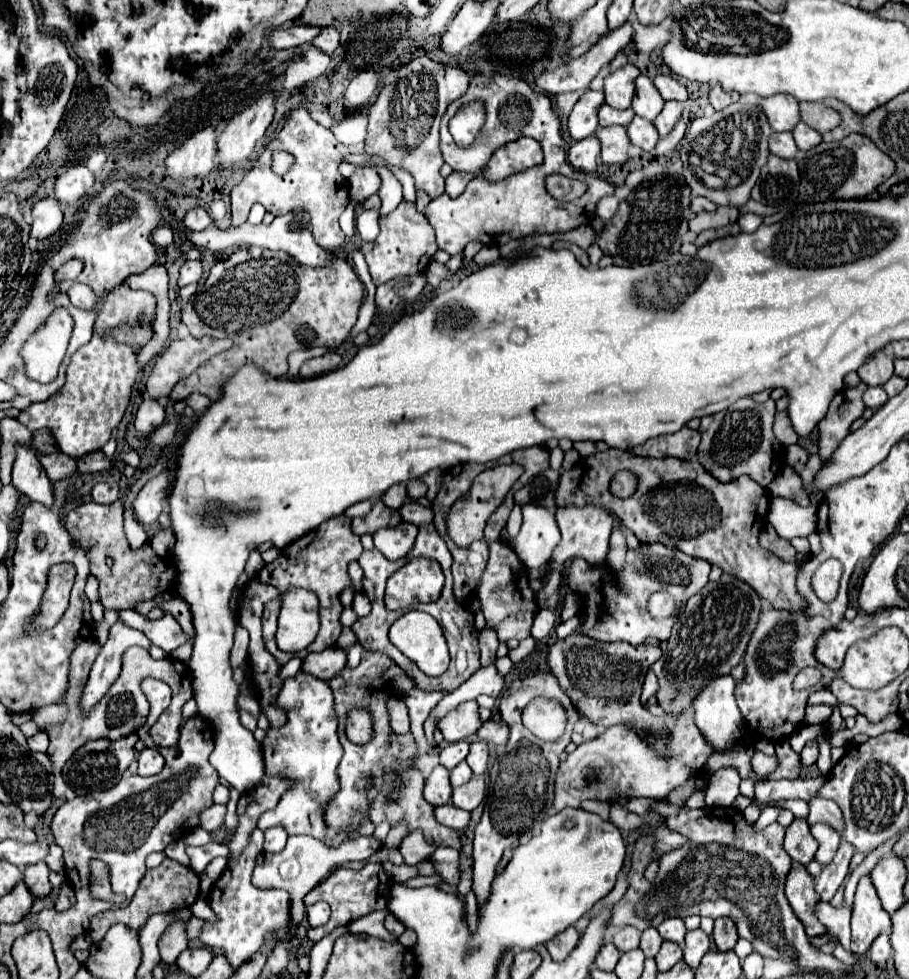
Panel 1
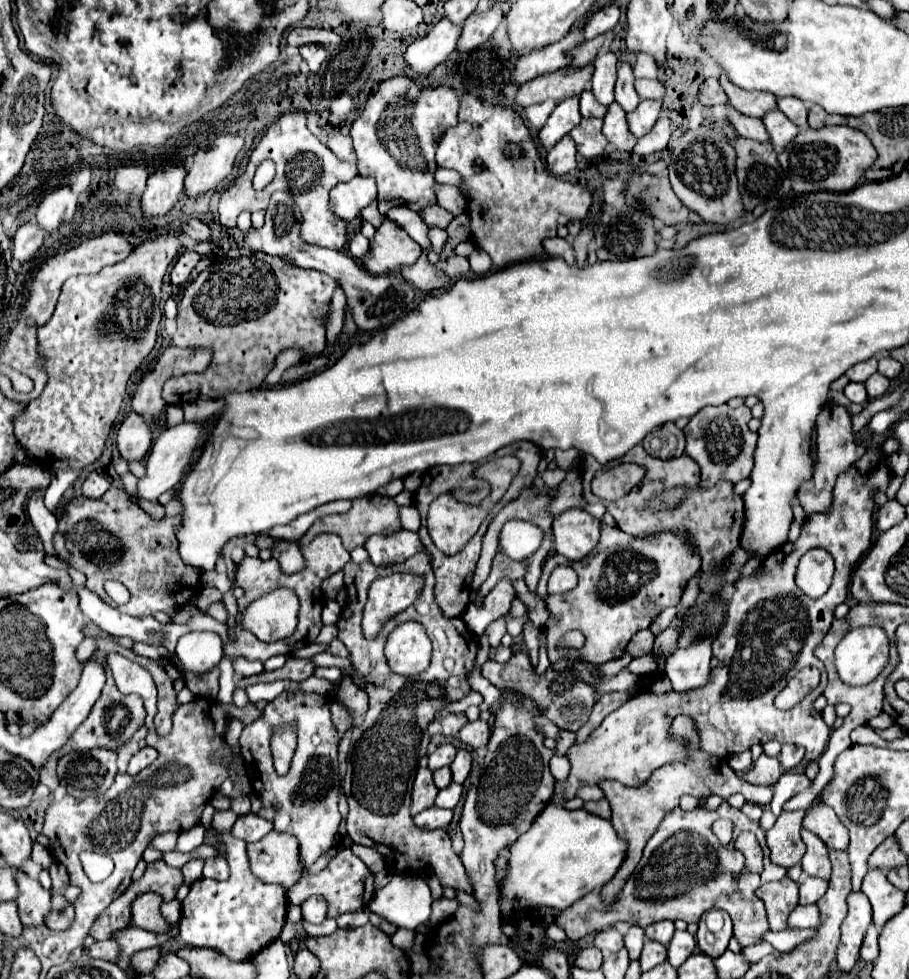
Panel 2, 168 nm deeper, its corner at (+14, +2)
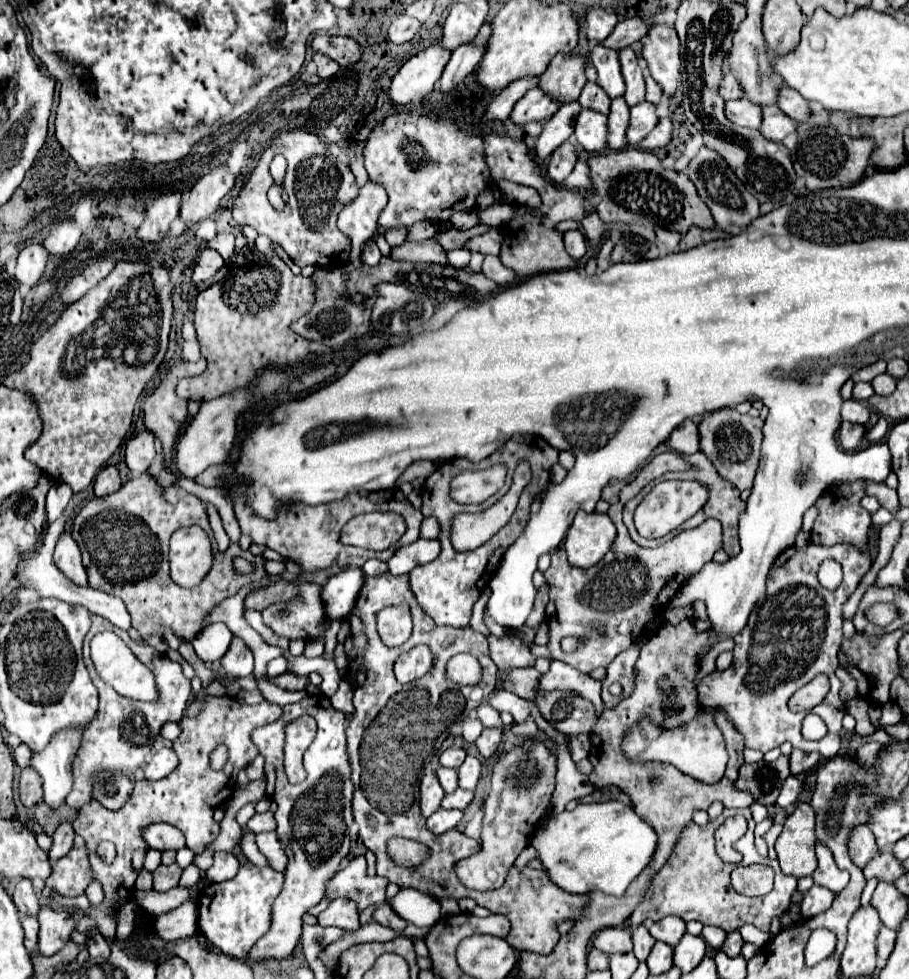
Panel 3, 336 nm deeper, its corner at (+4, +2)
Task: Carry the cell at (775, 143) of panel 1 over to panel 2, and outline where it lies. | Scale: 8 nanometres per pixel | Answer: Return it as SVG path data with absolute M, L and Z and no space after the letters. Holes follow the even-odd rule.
M732 107L728 109L726 117L728 117L728 123L734 127L734 131L740 133L740 137L748 137L748 139L754 139L754 141L768 141L768 133L764 129L762 119L742 115L740 111L736 111Z

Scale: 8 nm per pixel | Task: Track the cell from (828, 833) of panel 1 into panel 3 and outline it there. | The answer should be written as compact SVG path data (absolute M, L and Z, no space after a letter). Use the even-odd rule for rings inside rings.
M820 841L816 843L816 857L818 857L818 867L812 875L814 883L830 889L832 893L842 891L848 885L848 873L838 869L830 849L826 849L826 845L822 845Z

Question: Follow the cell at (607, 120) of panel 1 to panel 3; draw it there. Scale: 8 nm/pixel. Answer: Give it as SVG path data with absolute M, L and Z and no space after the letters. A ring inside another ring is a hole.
M586 83L580 97L578 97L578 103L584 109L594 109L604 115L610 113L610 97L600 89L598 83Z

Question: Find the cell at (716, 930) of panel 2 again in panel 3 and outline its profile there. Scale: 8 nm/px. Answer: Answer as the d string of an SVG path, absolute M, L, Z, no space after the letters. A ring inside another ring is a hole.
M730 931L728 935L726 935L726 941L724 941L724 945L722 945L722 951L726 953L726 955L730 955L730 957L736 957L738 953L740 953L740 949L742 949L742 935L738 933L738 931Z

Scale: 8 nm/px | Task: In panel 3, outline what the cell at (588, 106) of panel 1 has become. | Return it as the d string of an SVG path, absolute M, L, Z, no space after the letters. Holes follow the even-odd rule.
M578 101L564 103L558 109L558 113L552 115L544 123L544 131L536 139L536 147L534 147L534 151L540 159L550 157L574 133L574 117L578 117L580 111L582 111L582 107L578 105Z

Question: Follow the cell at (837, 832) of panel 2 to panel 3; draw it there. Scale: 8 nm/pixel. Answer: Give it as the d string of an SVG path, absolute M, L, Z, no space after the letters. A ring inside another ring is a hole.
M856 825L856 829L850 831L848 851L850 851L850 859L858 867L864 867L878 853L876 839L874 839L874 835L870 833L870 829L866 825Z

